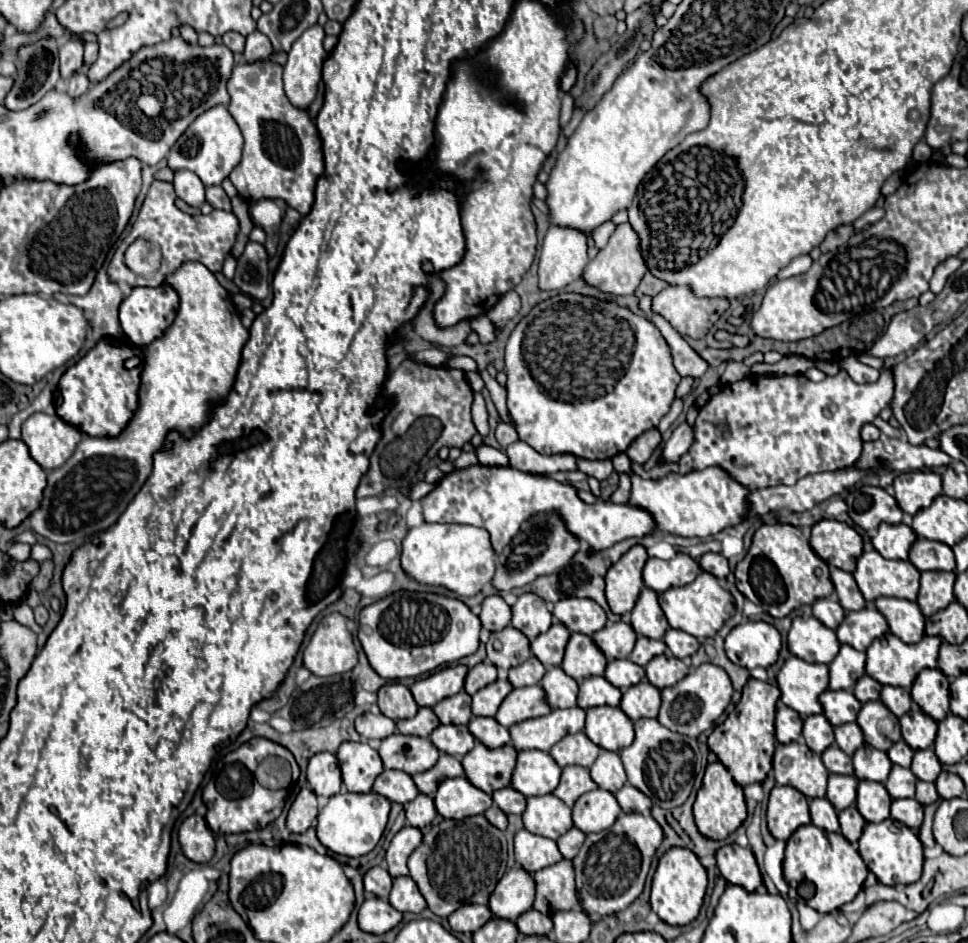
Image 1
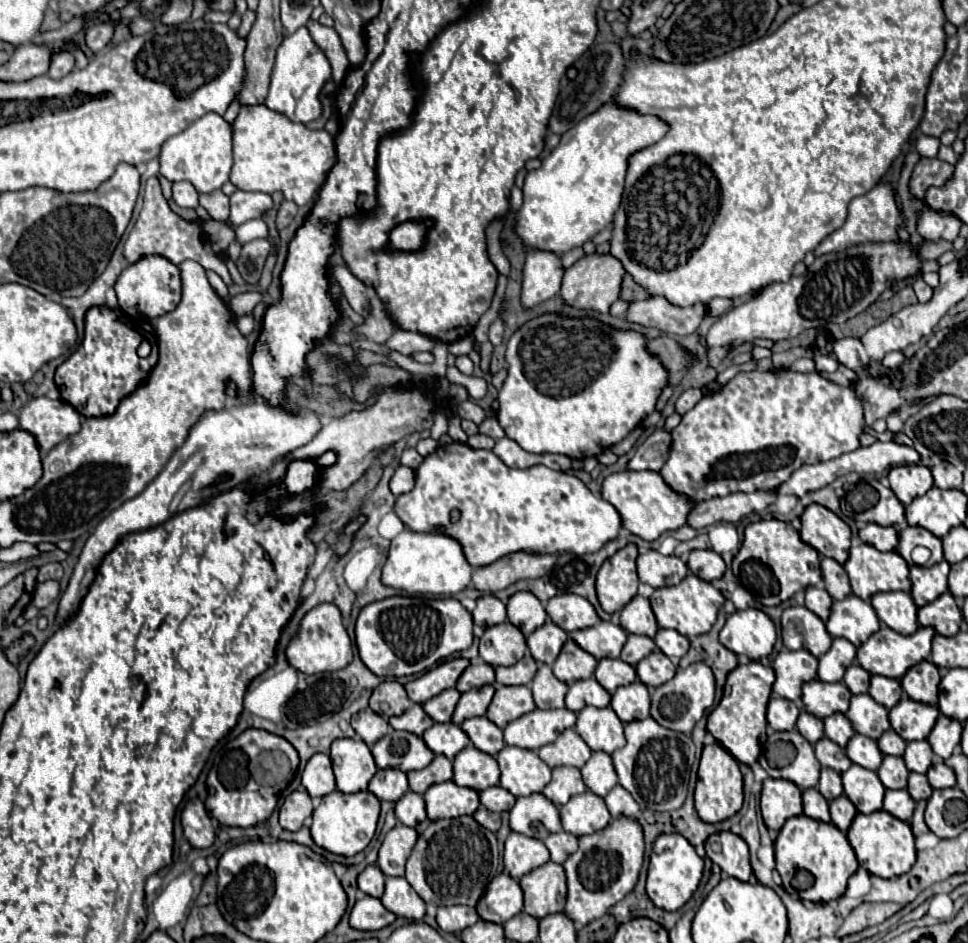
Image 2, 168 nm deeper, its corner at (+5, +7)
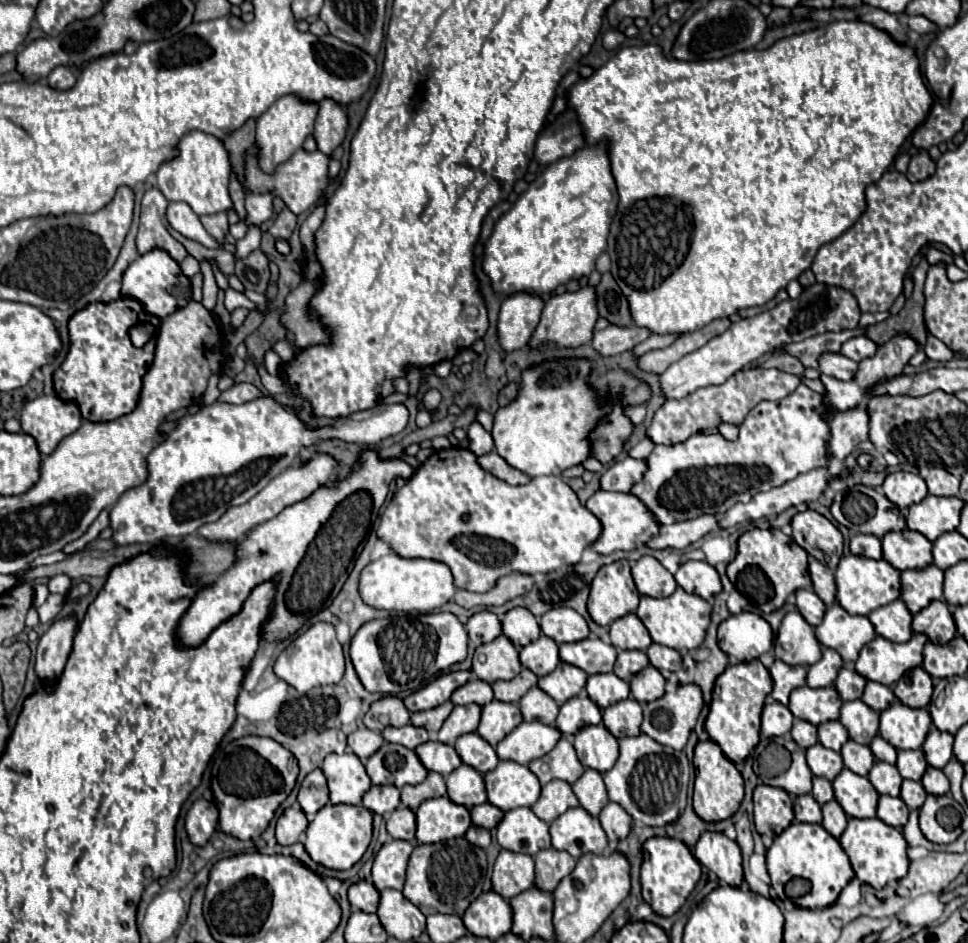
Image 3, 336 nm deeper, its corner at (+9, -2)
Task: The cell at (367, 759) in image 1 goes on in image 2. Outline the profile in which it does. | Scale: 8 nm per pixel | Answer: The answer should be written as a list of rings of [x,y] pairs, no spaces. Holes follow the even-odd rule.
[[[335,739],[329,757],[333,763],[339,791],[367,791],[367,783],[375,775],[377,767],[369,747],[361,739]]]

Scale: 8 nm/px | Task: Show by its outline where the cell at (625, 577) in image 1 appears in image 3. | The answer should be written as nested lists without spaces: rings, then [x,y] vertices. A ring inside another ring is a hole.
[[[627,560],[607,564],[597,572],[591,584],[587,610],[599,626],[609,626],[613,620],[635,612],[637,604],[639,592]]]

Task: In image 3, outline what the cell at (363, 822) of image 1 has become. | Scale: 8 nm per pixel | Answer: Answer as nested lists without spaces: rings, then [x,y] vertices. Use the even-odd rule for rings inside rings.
[[[327,804],[315,816],[307,828],[305,850],[309,856],[333,870],[349,870],[355,862],[361,860],[371,842],[371,812],[365,806],[347,806],[347,804]]]

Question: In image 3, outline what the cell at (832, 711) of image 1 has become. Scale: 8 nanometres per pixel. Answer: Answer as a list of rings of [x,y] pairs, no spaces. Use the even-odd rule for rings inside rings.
[[[801,686],[791,692],[789,710],[793,712],[795,718],[801,718],[805,722],[819,726],[823,722],[837,720],[841,704],[843,700],[833,686],[829,688]]]

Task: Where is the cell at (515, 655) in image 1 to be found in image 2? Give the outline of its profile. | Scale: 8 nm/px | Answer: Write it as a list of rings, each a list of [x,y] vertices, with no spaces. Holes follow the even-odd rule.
[[[509,621],[485,629],[479,643],[479,655],[491,667],[515,665],[525,655],[525,649],[525,637]]]

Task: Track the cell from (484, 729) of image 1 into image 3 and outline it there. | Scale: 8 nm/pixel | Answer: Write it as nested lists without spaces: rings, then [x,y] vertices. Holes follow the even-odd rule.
[[[469,732],[465,736],[459,736],[455,742],[455,750],[461,756],[461,760],[479,772],[489,772],[499,764],[495,748],[483,740],[477,732]]]

